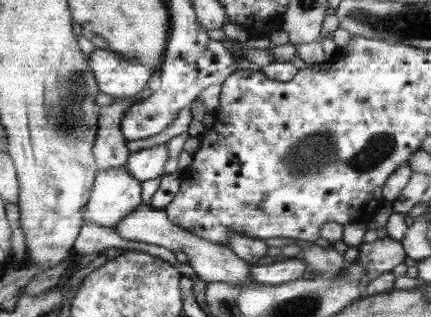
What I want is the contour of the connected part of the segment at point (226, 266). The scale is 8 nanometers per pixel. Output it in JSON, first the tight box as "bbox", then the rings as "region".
{"bbox":[115,205,254,287],"region":[[[140,205],[132,214],[122,218],[116,224],[115,230],[122,239],[153,244],[172,251],[172,253],[183,251],[188,256],[187,264],[192,266],[200,280],[206,283],[226,282],[229,287],[254,284],[254,281],[250,279],[252,266],[245,259],[242,259],[226,246],[206,241],[206,239],[174,225],[165,210],[154,210],[150,205]]]}

